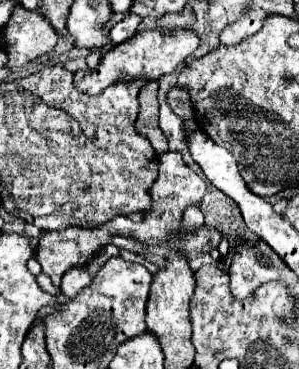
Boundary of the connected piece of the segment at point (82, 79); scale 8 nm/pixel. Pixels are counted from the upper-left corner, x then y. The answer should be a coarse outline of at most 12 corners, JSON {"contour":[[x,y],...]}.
{"contour":[[146,29],[114,45],[74,87],[158,79],[198,47],[192,29]]}

